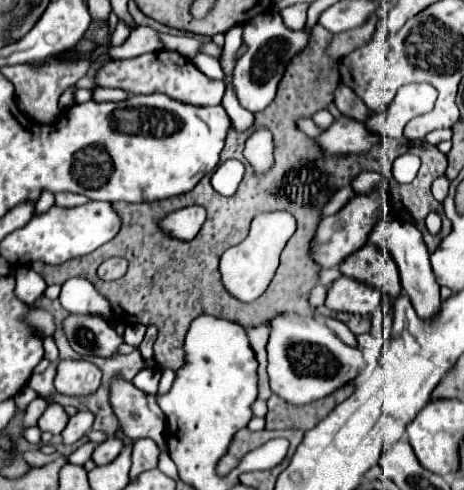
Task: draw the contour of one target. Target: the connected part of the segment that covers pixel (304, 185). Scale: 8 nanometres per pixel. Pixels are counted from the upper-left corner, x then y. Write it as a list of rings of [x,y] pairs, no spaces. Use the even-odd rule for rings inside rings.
[[[318,24],[310,28],[308,44],[302,50],[302,54],[300,56],[296,54],[296,58],[292,58],[292,62],[286,66],[284,78],[280,80],[272,106],[256,114],[256,124],[266,126],[274,136],[276,164],[266,176],[258,178],[252,172],[250,164],[242,156],[246,134],[238,134],[232,128],[226,138],[226,146],[220,154],[220,162],[228,158],[238,158],[240,162],[246,164],[246,174],[236,194],[228,198],[220,196],[216,190],[212,190],[211,173],[208,173],[196,184],[194,190],[174,196],[174,198],[166,198],[160,202],[142,202],[142,204],[122,204],[122,202],[112,204],[116,212],[124,216],[124,222],[122,222],[120,232],[110,242],[94,250],[90,256],[72,258],[58,266],[34,262],[32,268],[44,278],[48,286],[64,284],[68,278],[74,278],[74,276],[84,276],[86,280],[94,284],[96,290],[100,290],[100,294],[104,294],[110,300],[112,312],[118,322],[126,320],[126,322],[140,322],[144,326],[156,326],[158,340],[154,348],[154,360],[162,370],[164,368],[178,370],[184,364],[182,342],[184,342],[190,322],[198,318],[200,314],[226,318],[242,326],[264,324],[270,320],[274,312],[282,312],[282,310],[300,312],[300,308],[308,308],[308,316],[312,316],[314,310],[308,306],[308,292],[318,282],[318,266],[310,260],[310,242],[312,242],[316,224],[320,222],[320,208],[328,202],[334,190],[338,190],[340,186],[350,186],[356,174],[364,170],[374,170],[374,164],[376,164],[372,154],[328,156],[314,144],[312,138],[308,138],[296,126],[298,118],[310,116],[332,102],[332,92],[338,84],[336,74],[332,72],[324,80],[318,78],[320,72],[328,72],[330,66],[334,66],[336,62],[324,54],[330,38],[332,34],[320,28]],[[164,202],[180,202],[180,208],[186,208],[192,204],[202,204],[206,208],[208,212],[206,224],[202,226],[202,230],[196,234],[194,240],[182,244],[180,240],[172,240],[166,234],[162,234],[162,230],[158,228],[158,222],[164,216]],[[268,210],[288,210],[296,218],[298,226],[280,256],[276,278],[272,280],[272,284],[268,286],[268,292],[264,294],[266,302],[264,302],[264,296],[260,296],[258,300],[244,304],[224,290],[220,282],[218,260],[224,250],[228,250],[230,246],[246,238],[250,220],[256,214],[268,212]],[[110,256],[126,258],[128,272],[118,280],[104,282],[96,276],[96,268]],[[272,290],[278,290],[278,292],[272,292]],[[276,294],[278,294],[278,300],[276,300]]]

